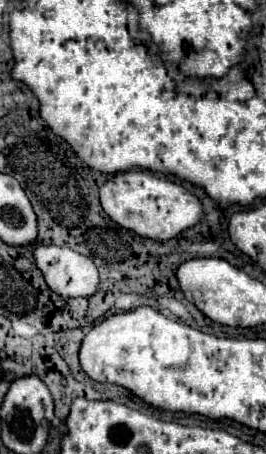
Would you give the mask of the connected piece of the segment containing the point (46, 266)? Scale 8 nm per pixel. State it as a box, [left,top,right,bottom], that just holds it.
[34,245,98,298]

